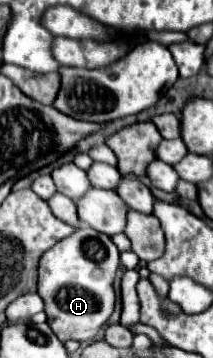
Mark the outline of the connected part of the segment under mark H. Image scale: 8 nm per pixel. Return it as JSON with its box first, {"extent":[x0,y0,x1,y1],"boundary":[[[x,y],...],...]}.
{"extent":[38,227,120,341],"boundary":[[[80,227],[70,237],[58,241],[40,259],[38,295],[44,299],[48,325],[60,341],[94,339],[110,319],[116,303],[114,275],[120,267],[120,253],[112,239],[92,227]]]}

